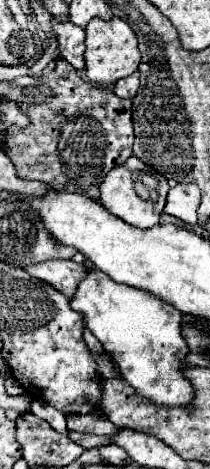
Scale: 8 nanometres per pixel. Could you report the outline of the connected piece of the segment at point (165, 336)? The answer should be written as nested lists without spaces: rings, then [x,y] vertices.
[[[86,263],[86,269],[88,269],[86,277],[80,281],[80,287],[70,297],[70,307],[84,317],[84,325],[96,335],[96,339],[102,343],[104,351],[120,367],[120,375],[136,389],[138,395],[148,397],[156,405],[186,407],[188,403],[192,403],[194,389],[192,389],[190,381],[186,381],[186,377],[180,369],[184,365],[184,357],[188,353],[186,341],[180,335],[182,313],[174,305],[162,301],[160,297],[156,299],[156,295],[152,295],[148,291],[112,281],[108,275],[104,275],[100,269],[96,269],[92,263]]]

